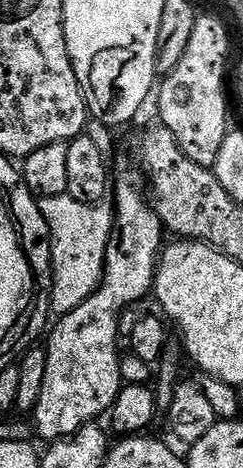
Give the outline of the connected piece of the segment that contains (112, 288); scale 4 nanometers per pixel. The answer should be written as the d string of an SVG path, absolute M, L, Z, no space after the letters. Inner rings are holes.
M122 186L122 215L116 219L116 246L106 253L106 274L102 285L92 297L88 297L84 305L57 320L59 323L50 335L50 344L45 344L44 385L32 412L34 427L42 439L61 441L75 435L82 427L91 426L105 411L107 414L113 408L116 397L124 386L122 359L120 354L118 355L118 314L121 313L122 307L151 294L160 248L164 243L162 222L151 211L143 209L142 203L137 201L138 195L134 195L134 190Z

